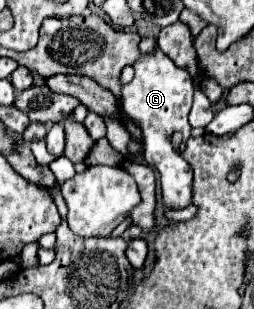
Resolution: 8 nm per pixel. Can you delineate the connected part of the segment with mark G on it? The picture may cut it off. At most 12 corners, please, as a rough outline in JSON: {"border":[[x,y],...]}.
{"border":[[156,38],[140,40],[126,114],[168,208],[190,204],[192,168],[190,138],[192,76]]}

